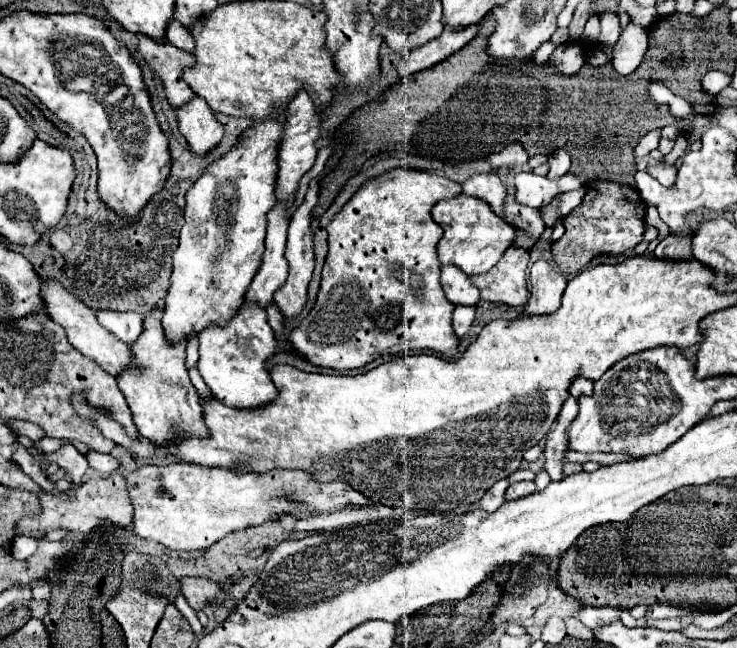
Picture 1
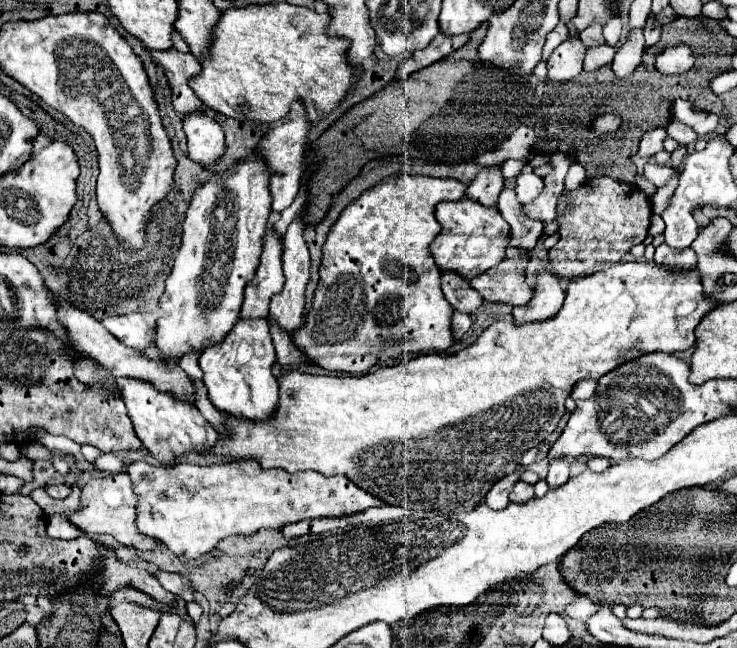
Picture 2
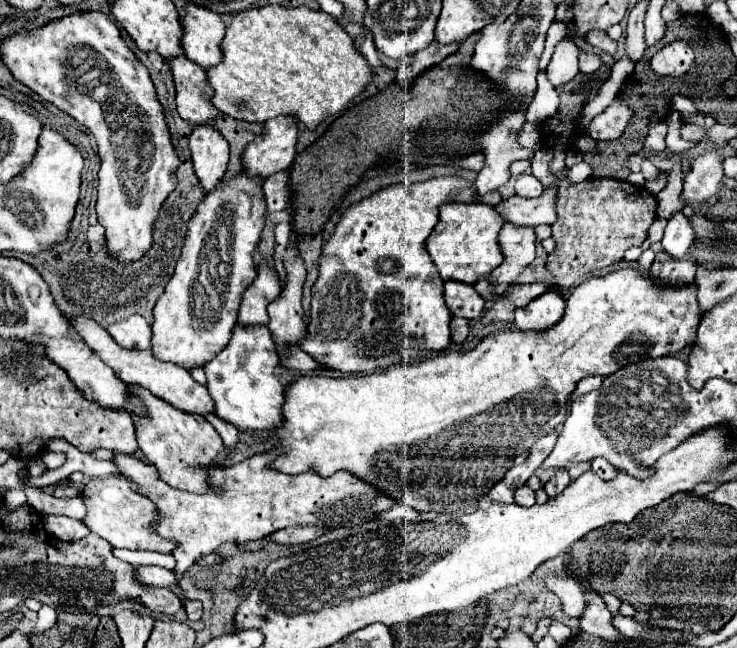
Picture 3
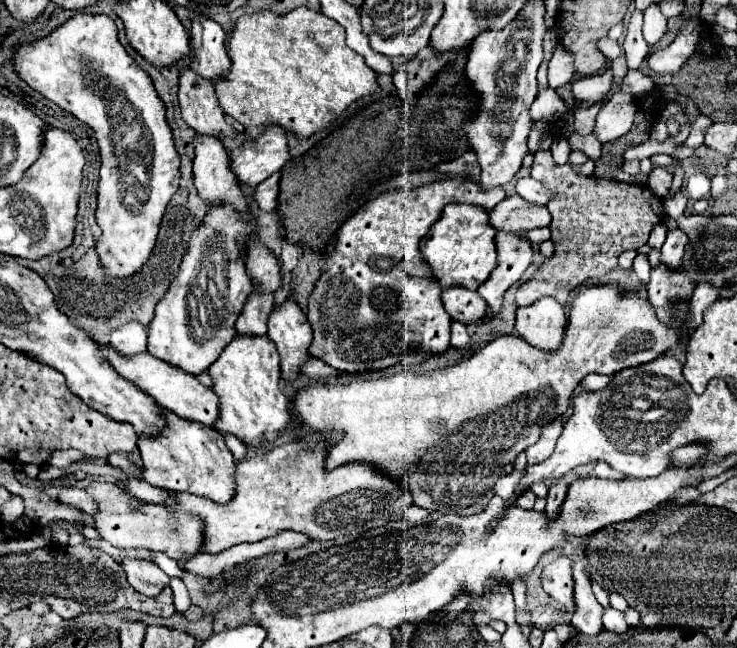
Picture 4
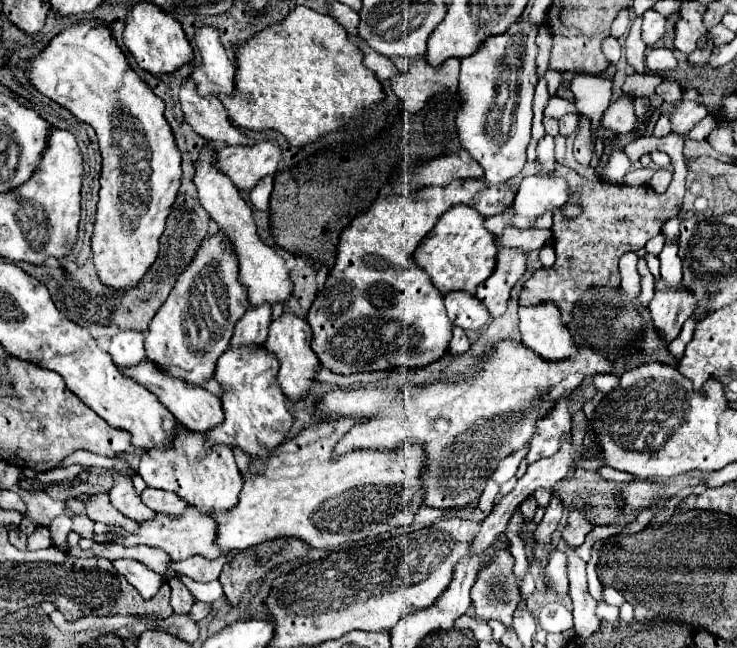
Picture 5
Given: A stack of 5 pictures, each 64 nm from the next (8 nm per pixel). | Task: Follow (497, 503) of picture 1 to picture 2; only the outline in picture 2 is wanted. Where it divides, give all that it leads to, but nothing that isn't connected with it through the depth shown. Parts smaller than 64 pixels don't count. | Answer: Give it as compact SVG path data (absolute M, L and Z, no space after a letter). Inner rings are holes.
M518 468L514 474L510 474L510 476L498 480L498 482L490 488L490 492L486 494L484 504L488 504L488 506L494 508L494 510L498 510L498 508L506 508L506 506L510 504L510 500L508 500L508 492L510 492L510 488L518 482L518 478L520 478L522 472L524 472L524 468Z

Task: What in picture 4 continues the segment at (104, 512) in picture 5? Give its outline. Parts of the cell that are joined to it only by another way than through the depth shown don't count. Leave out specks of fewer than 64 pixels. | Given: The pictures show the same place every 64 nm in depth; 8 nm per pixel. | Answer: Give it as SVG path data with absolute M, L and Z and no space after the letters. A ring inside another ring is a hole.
M62 488L62 494L58 496L58 500L62 500L64 504L78 506L78 508L84 510L86 514L94 514L94 510L96 510L96 502L92 500L92 496L86 494L86 490L78 490L78 488Z

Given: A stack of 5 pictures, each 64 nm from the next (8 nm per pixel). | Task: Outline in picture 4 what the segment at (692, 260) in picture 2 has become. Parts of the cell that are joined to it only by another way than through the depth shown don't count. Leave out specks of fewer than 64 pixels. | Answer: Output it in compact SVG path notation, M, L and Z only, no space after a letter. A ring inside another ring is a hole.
M654 266L650 272L650 282L646 286L648 298L656 308L662 322L670 320L670 306L678 300L690 300L696 282L686 274L686 270L670 270L668 266Z

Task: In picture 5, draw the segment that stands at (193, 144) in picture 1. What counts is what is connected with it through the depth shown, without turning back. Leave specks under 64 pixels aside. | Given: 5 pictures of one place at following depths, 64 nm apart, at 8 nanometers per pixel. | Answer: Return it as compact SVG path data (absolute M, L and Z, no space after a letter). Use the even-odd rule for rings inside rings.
M204 146L200 150L200 156L196 160L196 176L194 176L194 184L198 188L198 198L200 204L206 208L206 212L210 214L210 218L218 224L218 228L228 236L228 240L232 242L234 252L238 254L238 262L240 262L240 282L248 288L248 300L252 306L258 306L262 302L278 302L278 300L288 300L290 292L292 292L292 282L288 276L288 268L284 266L284 260L280 254L274 252L272 246L268 246L266 242L260 240L260 236L256 234L256 224L252 220L252 210L246 206L246 202L240 196L240 190L230 182L230 178L226 178L218 166L214 166L214 154L216 148L212 146Z

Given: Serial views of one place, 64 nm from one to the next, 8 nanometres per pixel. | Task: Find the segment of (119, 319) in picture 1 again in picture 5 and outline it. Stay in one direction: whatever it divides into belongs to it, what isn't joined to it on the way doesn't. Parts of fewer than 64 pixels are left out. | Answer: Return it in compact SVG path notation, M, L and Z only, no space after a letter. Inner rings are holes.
M122 330L112 336L108 354L118 366L134 366L146 358L144 334L140 330Z

